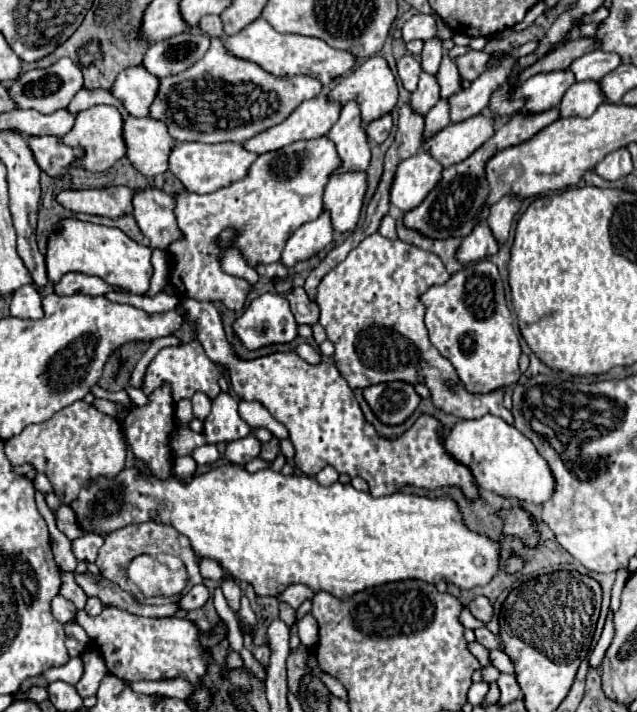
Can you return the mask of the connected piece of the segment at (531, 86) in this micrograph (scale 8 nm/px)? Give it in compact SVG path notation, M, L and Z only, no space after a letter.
M552 71L552 73L538 73L532 75L516 89L516 97L526 97L524 111L540 113L544 109L552 109L560 105L566 89L574 85L574 75L566 71Z

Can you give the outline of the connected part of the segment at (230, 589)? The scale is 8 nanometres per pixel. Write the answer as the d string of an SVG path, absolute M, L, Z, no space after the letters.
M224 577L222 579L222 591L224 591L224 597L226 597L230 609L234 613L238 613L238 609L240 609L240 595L242 595L238 583L232 577Z

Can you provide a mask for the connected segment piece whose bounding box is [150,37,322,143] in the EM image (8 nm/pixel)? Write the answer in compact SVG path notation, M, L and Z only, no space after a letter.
M212 37L208 53L198 63L184 73L160 79L160 91L152 103L150 117L164 121L178 143L244 143L250 137L282 123L304 99L320 95L320 89L322 83L314 77L276 77L248 59L234 57L226 51L220 37Z

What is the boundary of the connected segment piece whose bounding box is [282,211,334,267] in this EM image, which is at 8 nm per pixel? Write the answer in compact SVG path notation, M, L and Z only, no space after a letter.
M322 211L318 219L308 221L300 225L294 235L288 239L284 251L282 251L282 263L286 267L292 267L294 263L302 259L310 259L318 251L322 251L326 245L332 243L334 227L328 211Z

